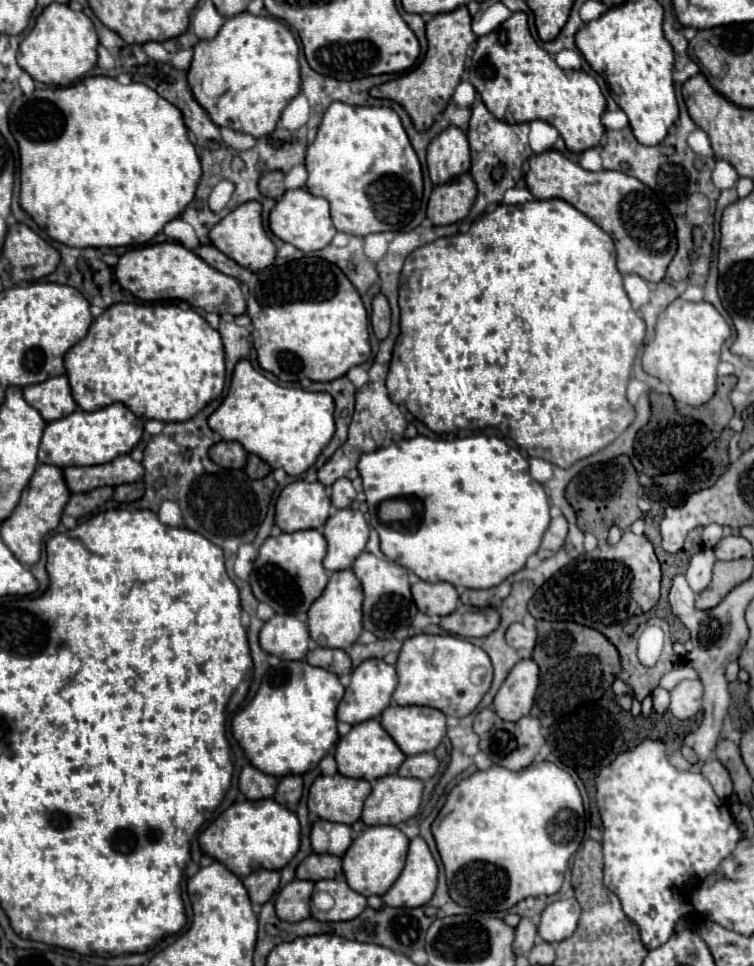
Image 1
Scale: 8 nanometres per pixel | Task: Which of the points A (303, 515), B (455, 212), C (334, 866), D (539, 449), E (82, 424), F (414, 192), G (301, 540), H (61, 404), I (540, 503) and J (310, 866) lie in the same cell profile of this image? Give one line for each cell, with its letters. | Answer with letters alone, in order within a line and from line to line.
A
B
C J
D
E
F
G
H
I

